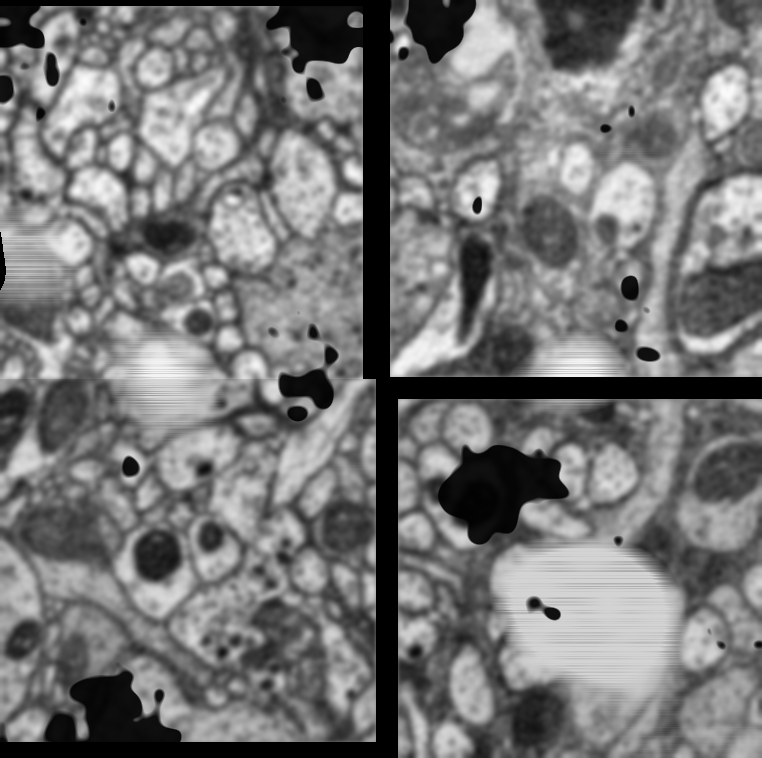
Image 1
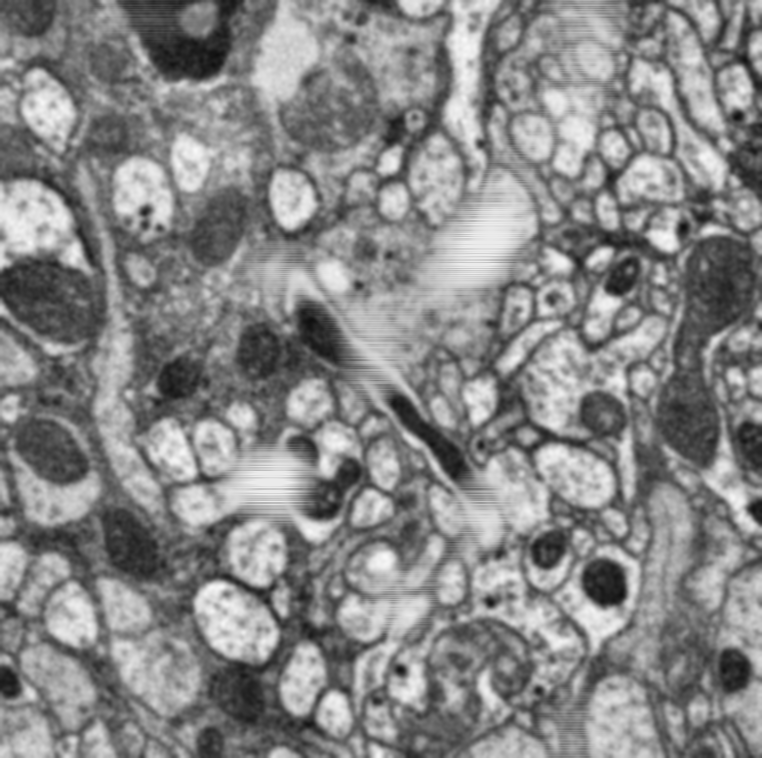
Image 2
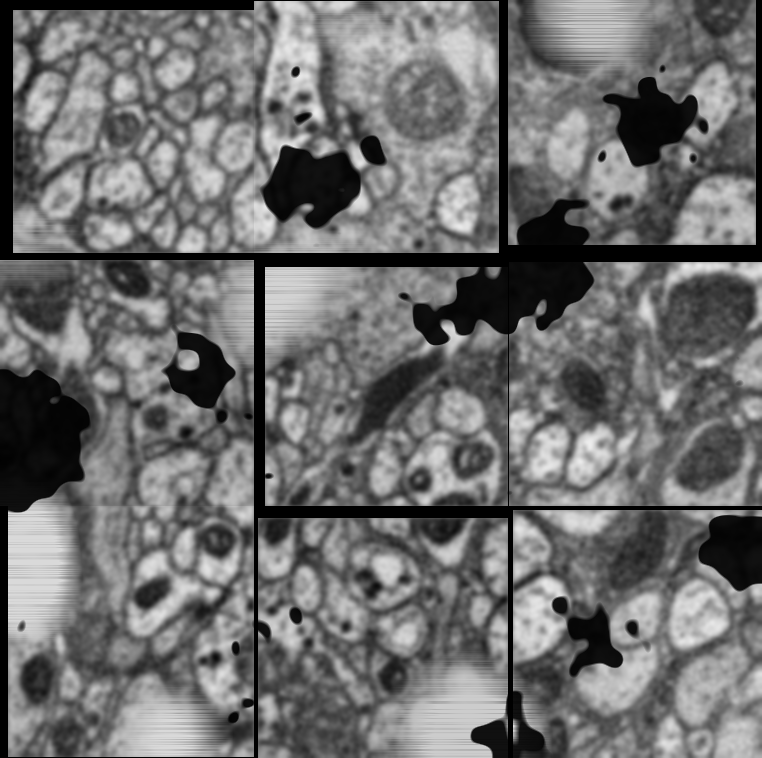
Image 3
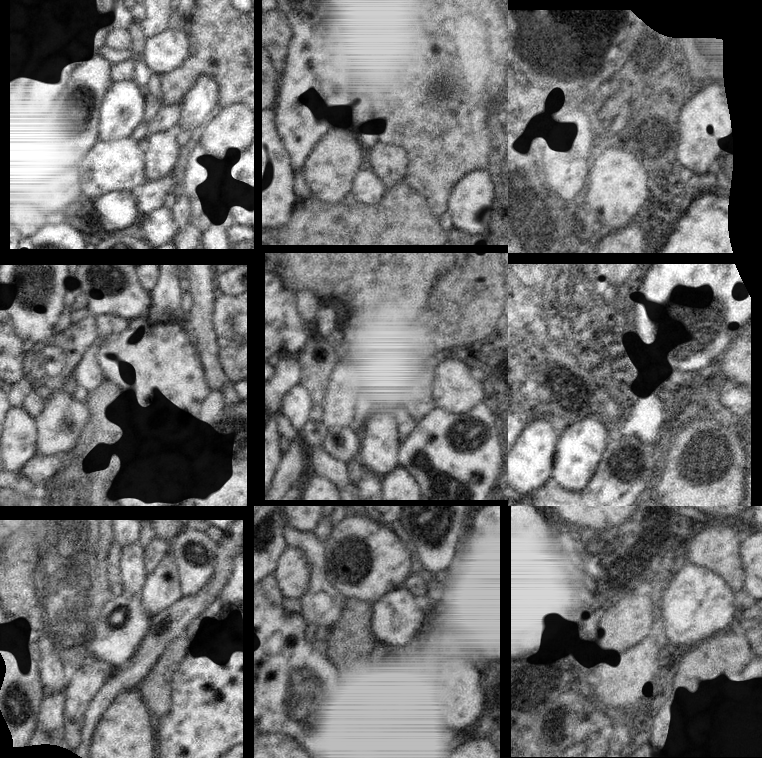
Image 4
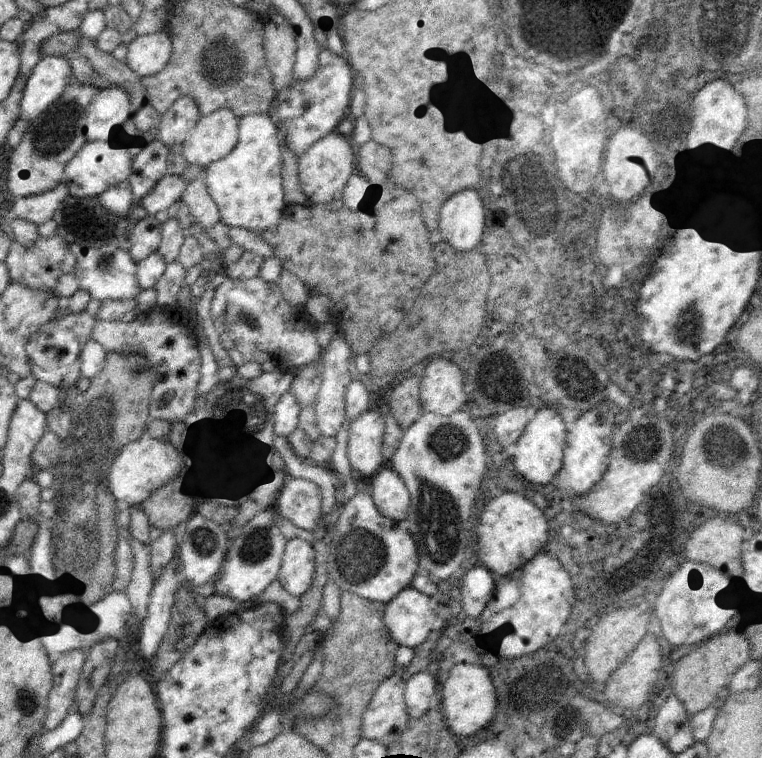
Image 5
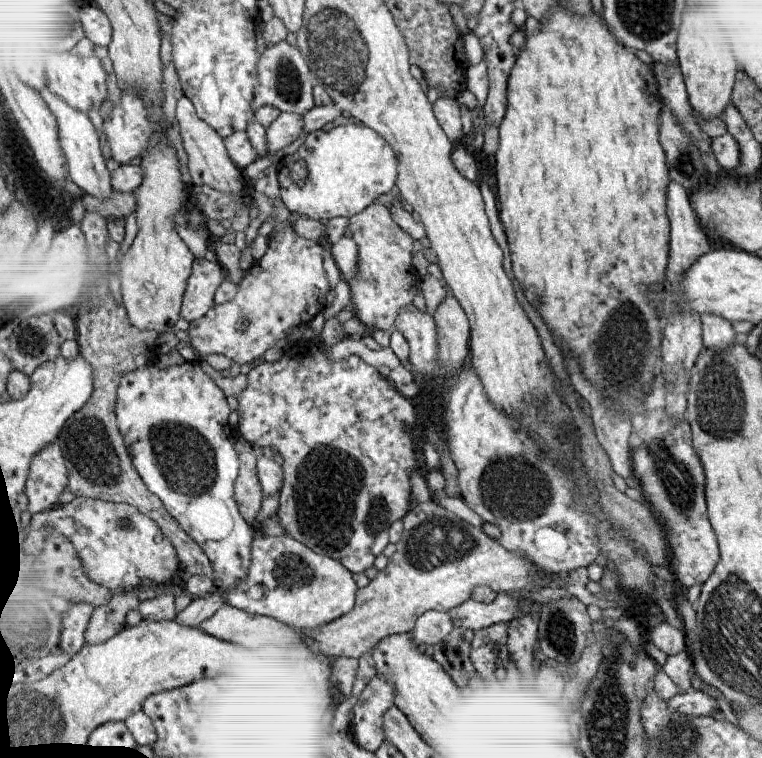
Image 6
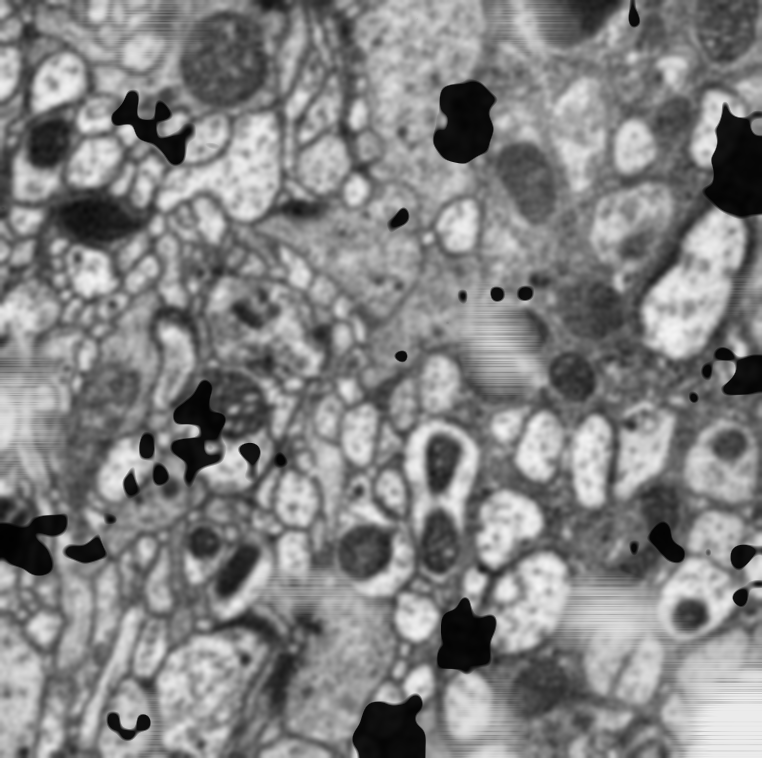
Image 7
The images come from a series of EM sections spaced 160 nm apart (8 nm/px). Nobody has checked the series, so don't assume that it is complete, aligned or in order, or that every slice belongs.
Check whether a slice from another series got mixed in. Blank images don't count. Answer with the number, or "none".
6

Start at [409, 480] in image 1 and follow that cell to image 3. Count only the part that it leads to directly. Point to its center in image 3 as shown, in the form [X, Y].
[384, 471]

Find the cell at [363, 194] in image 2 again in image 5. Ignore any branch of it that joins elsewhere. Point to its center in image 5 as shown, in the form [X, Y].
[374, 162]

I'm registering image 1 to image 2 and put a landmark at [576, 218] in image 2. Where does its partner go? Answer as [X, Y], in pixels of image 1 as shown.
[167, 223]

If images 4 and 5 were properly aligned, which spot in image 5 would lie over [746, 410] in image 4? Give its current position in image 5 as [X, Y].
[757, 399]

